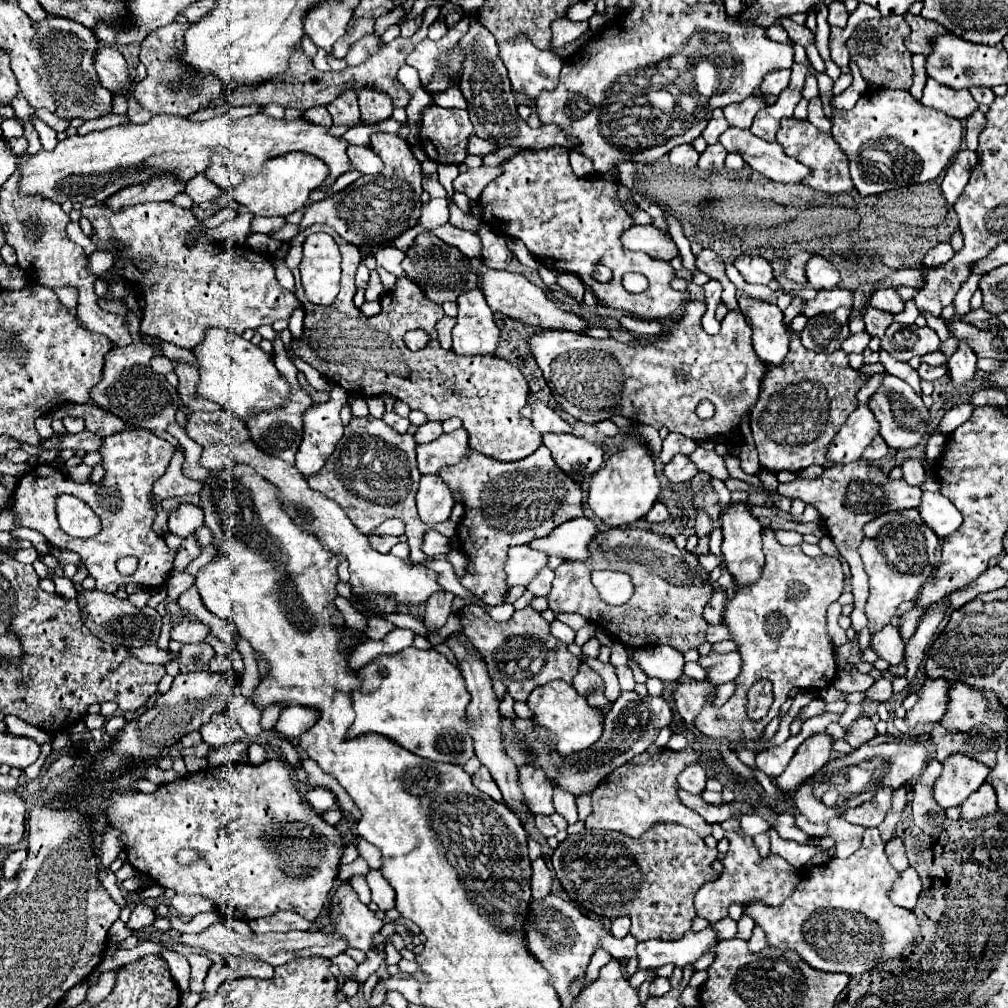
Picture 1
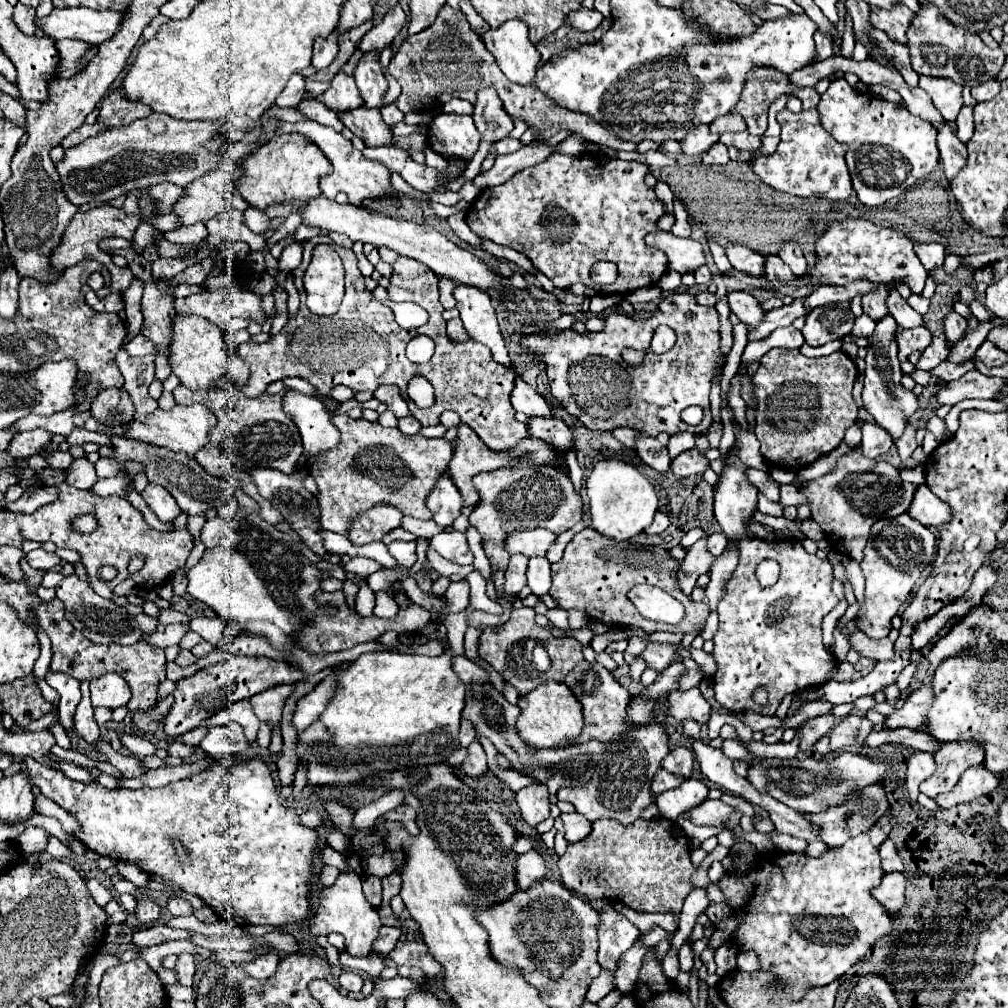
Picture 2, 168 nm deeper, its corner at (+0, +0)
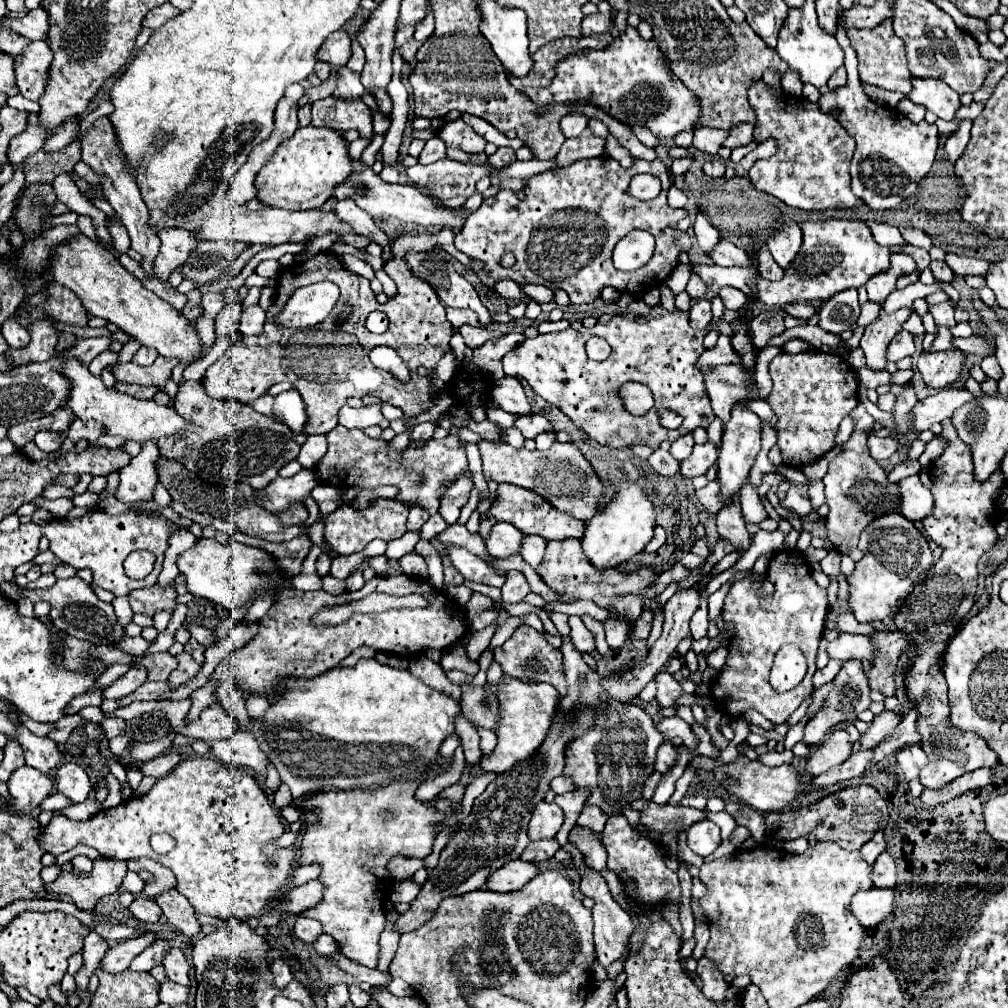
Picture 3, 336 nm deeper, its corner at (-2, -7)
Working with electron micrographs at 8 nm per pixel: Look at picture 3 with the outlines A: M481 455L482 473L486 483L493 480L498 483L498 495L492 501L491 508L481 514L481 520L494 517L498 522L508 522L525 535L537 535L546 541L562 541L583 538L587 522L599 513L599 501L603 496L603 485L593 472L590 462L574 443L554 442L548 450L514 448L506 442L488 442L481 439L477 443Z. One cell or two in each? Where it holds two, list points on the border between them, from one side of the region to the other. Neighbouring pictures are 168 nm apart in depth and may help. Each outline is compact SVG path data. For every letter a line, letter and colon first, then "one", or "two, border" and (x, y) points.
A: two, border (498, 484), (506, 482), (534, 489), (560, 511), (569, 513), (586, 523)

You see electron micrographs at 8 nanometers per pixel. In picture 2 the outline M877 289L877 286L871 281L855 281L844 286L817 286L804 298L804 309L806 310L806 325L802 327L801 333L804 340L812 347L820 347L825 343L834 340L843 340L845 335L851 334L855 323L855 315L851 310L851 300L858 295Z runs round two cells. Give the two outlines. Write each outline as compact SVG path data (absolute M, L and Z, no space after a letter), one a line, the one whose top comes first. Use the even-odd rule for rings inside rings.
M855 281L849 285L844 286L817 286L804 298L804 309L806 314L821 305L828 305L829 303L837 301L846 301L855 299L858 295L866 295L866 293L877 289L877 286L871 281Z
M851 300L837 301L816 307L807 314L806 325L801 333L812 347L820 347L834 340L843 340L851 334L855 315L851 310Z

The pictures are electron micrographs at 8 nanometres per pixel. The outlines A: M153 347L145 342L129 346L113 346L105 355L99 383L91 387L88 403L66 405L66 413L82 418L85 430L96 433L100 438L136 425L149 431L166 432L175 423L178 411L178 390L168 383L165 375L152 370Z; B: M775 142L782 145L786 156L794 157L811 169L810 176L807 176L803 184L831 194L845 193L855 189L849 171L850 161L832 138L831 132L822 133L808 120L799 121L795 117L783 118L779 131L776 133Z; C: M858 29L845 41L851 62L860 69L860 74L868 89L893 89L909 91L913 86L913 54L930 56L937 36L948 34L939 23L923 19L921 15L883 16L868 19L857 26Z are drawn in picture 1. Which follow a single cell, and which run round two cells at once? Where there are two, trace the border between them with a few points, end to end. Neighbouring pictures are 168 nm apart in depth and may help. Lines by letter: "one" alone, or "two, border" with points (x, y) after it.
A: two, border (88, 403), (112, 412), (124, 423), (125, 427)
B: one
C: two, border (905, 15), (904, 18), (910, 32), (904, 43), (913, 53)

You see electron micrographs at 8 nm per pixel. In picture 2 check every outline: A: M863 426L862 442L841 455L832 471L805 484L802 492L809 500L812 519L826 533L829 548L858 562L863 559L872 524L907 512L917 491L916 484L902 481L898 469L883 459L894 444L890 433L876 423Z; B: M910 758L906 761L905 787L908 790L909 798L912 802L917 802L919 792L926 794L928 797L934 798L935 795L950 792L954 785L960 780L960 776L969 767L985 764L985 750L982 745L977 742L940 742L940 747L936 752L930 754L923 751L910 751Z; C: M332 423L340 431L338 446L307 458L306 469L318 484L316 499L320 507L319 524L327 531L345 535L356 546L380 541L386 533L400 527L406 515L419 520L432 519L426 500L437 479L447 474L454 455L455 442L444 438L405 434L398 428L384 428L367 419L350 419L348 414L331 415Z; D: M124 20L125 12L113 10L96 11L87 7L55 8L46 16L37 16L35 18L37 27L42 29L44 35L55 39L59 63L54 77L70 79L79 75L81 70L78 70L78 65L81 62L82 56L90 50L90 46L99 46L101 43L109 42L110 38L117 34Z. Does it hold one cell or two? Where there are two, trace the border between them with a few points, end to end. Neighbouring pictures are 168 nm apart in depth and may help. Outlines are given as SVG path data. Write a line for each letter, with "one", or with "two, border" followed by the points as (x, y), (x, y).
A: two, border (859, 444), (861, 451), (867, 457), (882, 459)
B: two, border (933, 754), (934, 770), (918, 786), (919, 791)
C: two, border (405, 515), (389, 502), (377, 502), (350, 522), (347, 528), (347, 536)
D: two, border (55, 40), (64, 37), (73, 38), (88, 42), (91, 45)

